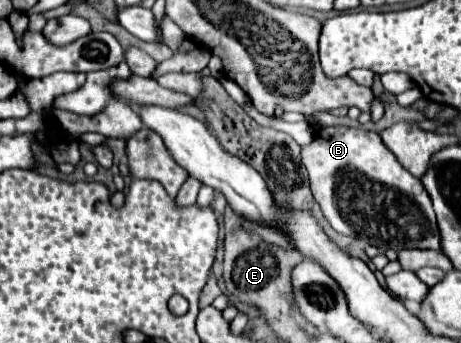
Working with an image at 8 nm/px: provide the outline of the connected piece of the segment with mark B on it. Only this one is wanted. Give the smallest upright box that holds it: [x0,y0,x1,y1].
[302,127,442,249]

